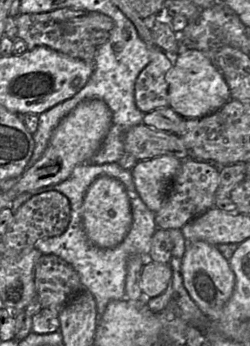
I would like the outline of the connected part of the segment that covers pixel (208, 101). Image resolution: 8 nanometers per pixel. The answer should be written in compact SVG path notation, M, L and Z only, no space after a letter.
M197 49L180 53L166 74L169 106L183 118L201 118L222 108L231 93L222 73L210 58Z

